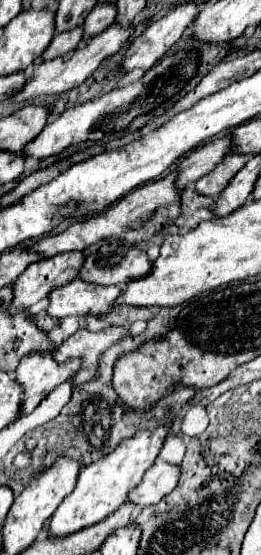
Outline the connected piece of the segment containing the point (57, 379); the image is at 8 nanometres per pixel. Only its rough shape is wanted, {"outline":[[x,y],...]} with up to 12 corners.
{"outline":[[55,350],[31,352],[17,368],[25,388],[21,416],[79,372],[79,360],[57,362]]}

